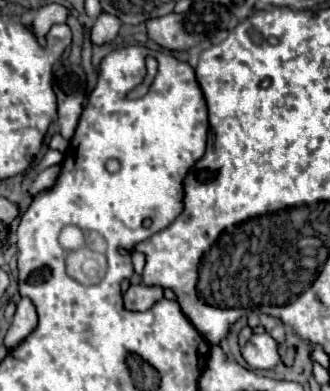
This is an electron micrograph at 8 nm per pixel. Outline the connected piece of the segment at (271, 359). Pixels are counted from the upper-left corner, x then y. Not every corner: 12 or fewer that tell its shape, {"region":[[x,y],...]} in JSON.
{"region":[[252,334],[242,346],[244,360],[258,370],[278,364],[278,344]]}

